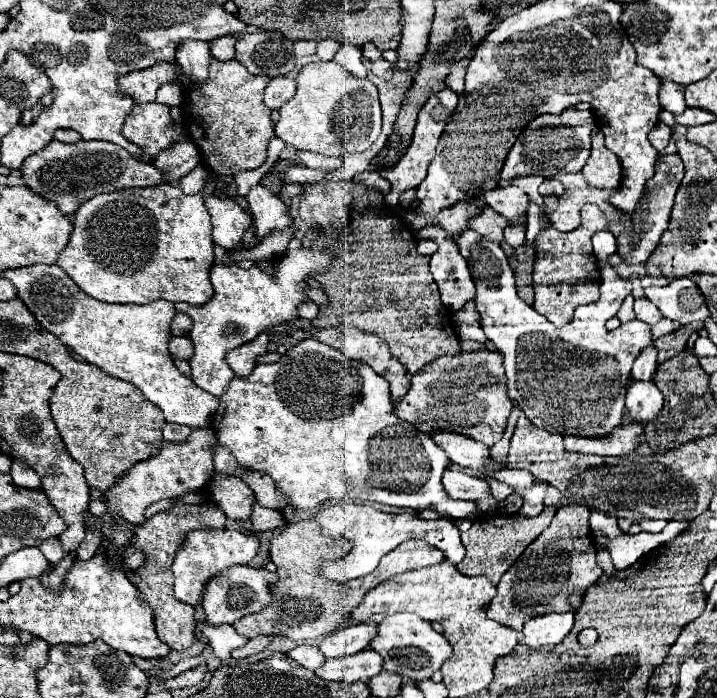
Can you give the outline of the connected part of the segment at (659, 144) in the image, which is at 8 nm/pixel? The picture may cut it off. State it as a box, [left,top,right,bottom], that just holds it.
[648,121,672,152]

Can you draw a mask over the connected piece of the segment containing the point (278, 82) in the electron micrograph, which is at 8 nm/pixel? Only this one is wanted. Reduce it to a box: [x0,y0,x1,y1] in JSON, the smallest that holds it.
[264,76,296,110]

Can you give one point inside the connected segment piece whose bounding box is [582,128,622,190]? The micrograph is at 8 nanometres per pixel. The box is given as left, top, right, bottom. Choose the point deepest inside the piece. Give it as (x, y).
(602, 170)

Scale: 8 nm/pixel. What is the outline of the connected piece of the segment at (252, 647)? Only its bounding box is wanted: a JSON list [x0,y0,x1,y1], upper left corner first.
[232,636,270,658]

